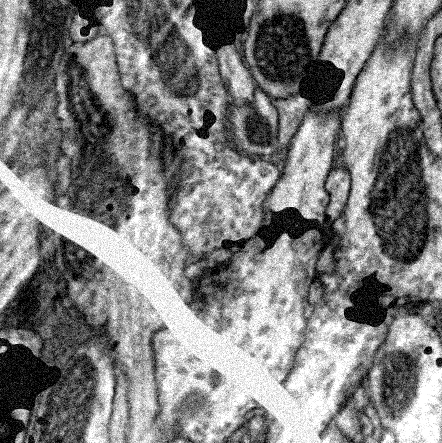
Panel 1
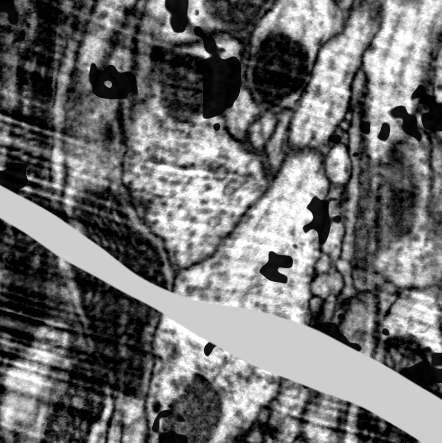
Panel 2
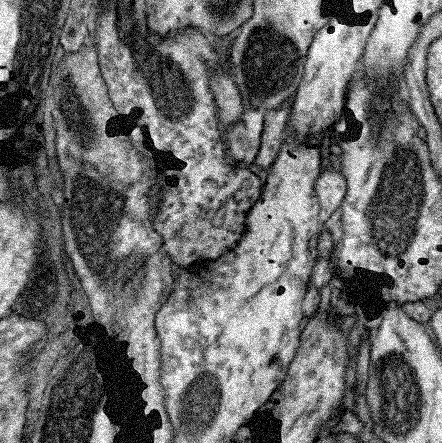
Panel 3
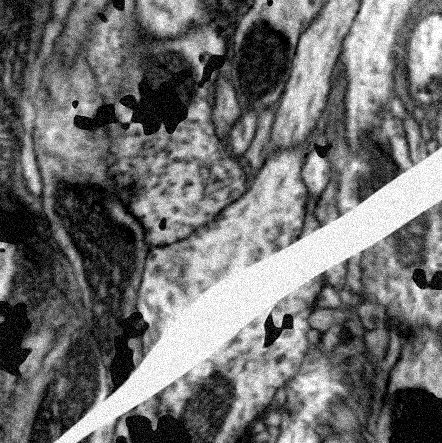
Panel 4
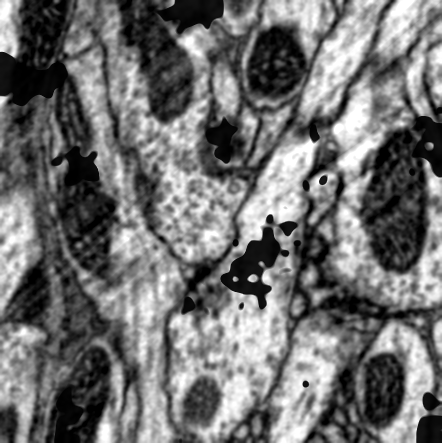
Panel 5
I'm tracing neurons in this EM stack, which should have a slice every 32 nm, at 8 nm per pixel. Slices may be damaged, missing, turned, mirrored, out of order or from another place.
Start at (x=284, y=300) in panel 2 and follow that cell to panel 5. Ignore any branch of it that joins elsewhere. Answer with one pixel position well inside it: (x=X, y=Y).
(x=227, y=347)

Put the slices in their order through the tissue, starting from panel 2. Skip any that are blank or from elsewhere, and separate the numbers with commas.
2, 4, 3, 5, 1

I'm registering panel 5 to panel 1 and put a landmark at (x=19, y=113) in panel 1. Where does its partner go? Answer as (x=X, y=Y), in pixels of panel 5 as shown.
(x=11, y=120)

